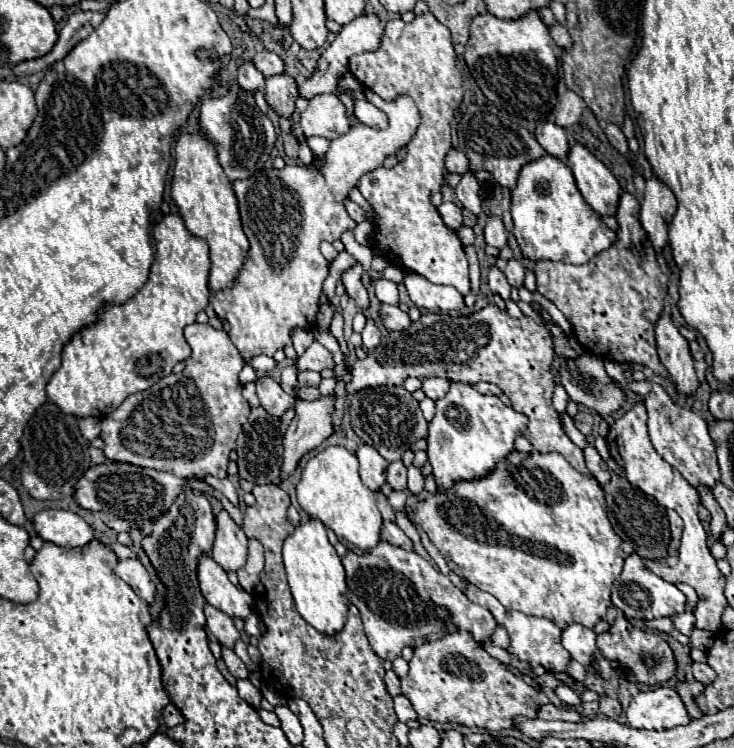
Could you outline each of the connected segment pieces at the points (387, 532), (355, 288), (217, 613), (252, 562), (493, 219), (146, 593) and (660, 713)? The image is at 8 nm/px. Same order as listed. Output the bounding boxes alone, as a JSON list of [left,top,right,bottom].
[[381,522,413,550],[343,264,369,310],[205,604,239,648],[237,540,263,592],[485,216,507,248],[113,558,155,602],[627,686,691,730]]

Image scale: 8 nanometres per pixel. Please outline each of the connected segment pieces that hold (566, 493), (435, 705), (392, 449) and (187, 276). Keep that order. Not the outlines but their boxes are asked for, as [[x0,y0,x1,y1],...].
[[415,452,625,628],[401,632,539,730],[349,386,427,462],[45,214,209,418]]

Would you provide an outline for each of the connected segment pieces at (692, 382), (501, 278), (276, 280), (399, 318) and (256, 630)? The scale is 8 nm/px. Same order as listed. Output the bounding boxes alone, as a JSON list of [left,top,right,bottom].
[[655,316,699,396],[489,266,511,302],[213,88,421,362],[381,306,411,332],[245,612,263,638]]

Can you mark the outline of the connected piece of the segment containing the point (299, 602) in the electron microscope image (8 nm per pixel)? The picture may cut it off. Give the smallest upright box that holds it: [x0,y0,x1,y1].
[283,520,347,636]

